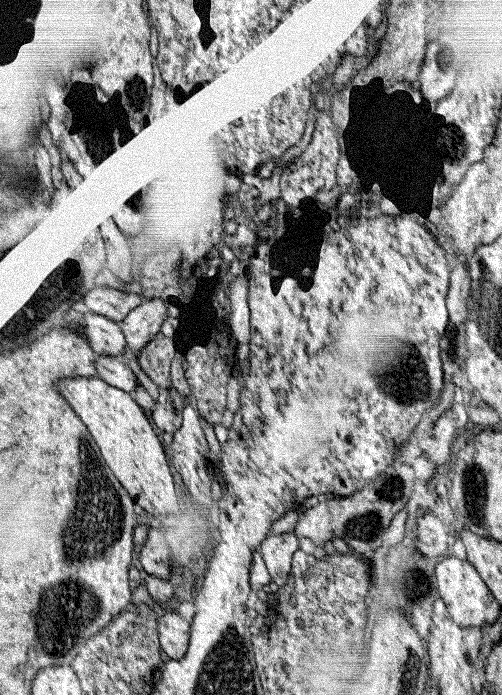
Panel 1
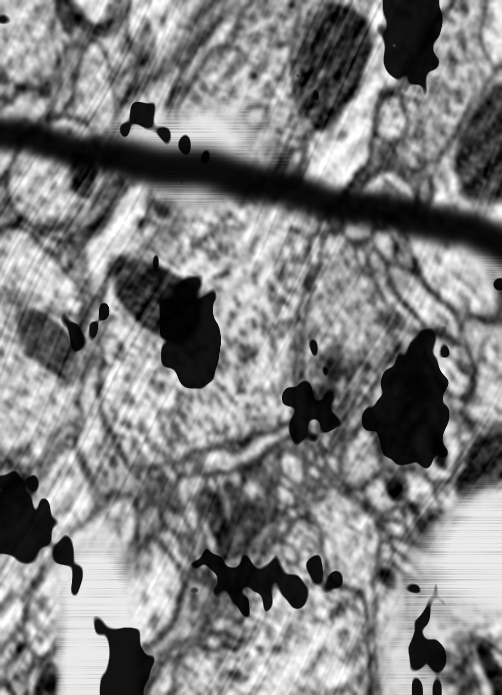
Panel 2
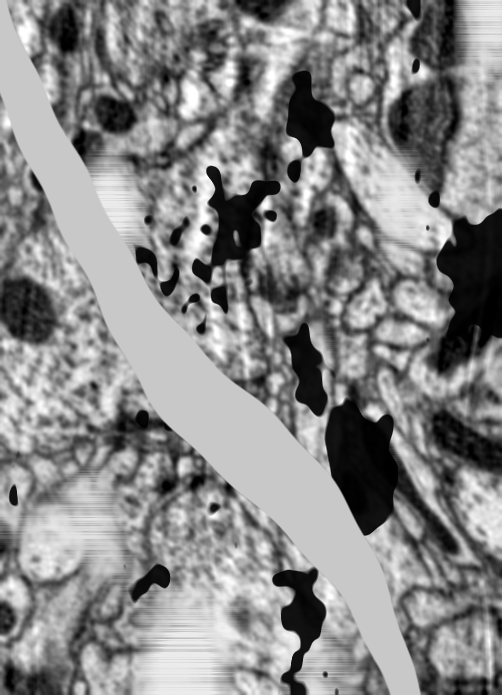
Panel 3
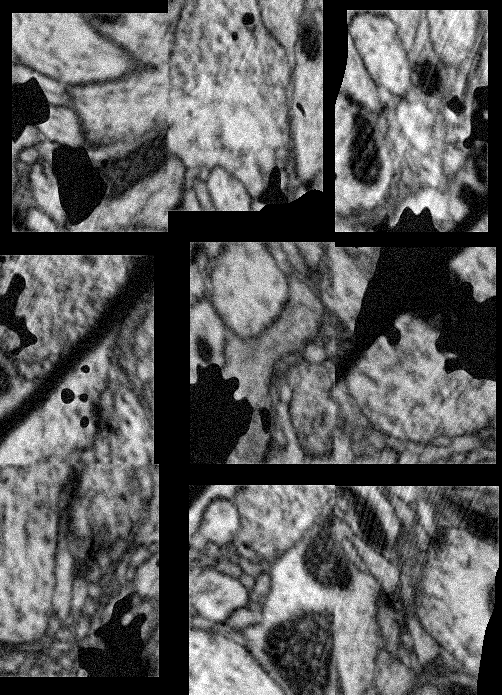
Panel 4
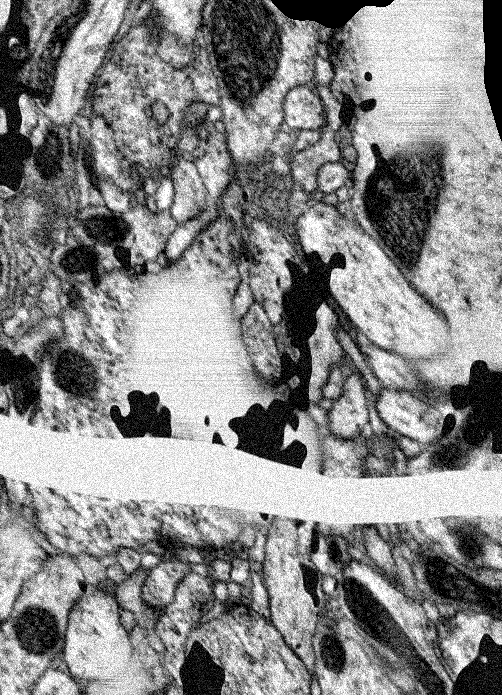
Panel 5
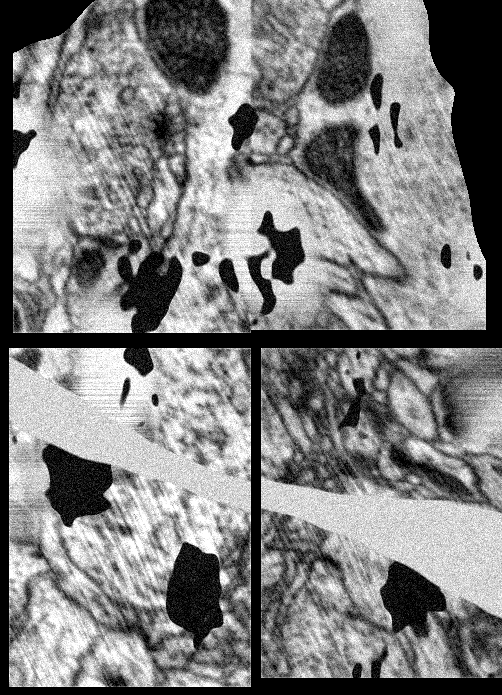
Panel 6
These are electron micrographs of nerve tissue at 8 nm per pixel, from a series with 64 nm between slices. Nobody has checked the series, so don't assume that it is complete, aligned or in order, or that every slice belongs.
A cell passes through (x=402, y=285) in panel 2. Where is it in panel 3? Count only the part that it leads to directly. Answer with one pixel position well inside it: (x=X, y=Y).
(x=411, y=263)

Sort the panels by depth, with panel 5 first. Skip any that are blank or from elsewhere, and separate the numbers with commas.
5, 3, 1, 4, 6, 2

